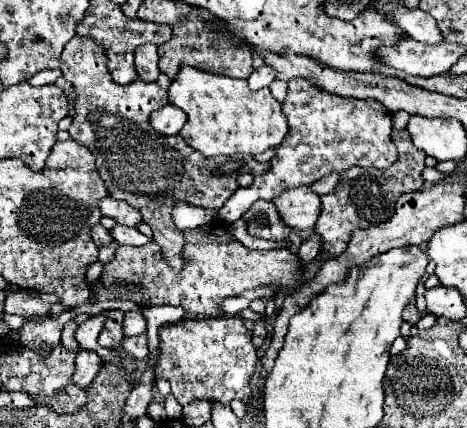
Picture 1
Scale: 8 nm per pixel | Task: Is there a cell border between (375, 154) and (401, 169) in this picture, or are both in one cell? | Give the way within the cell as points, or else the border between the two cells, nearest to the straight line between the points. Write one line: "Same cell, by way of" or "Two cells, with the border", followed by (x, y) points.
Two cells, with the border (360, 169), (386, 169), (394, 164), (398, 159), (398, 151), (391, 139), (393, 131)

